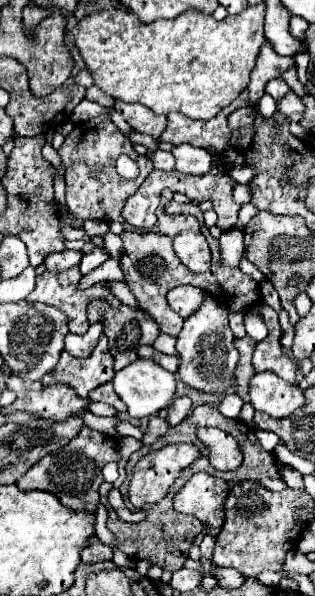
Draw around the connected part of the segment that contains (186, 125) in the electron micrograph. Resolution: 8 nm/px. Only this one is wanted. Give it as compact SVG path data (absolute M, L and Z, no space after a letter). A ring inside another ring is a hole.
M244 91L230 107L220 111L210 121L194 121L182 113L168 113L168 125L164 133L160 135L160 141L172 143L172 145L192 143L196 147L204 147L220 155L226 149L228 139L230 139L230 129L228 129L226 119L234 109L240 109L246 103L248 103L248 93Z

